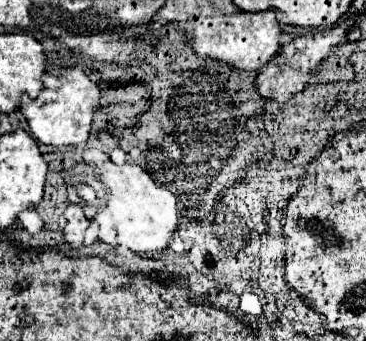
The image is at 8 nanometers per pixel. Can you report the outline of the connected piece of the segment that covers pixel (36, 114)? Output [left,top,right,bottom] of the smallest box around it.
[20,67,100,149]

